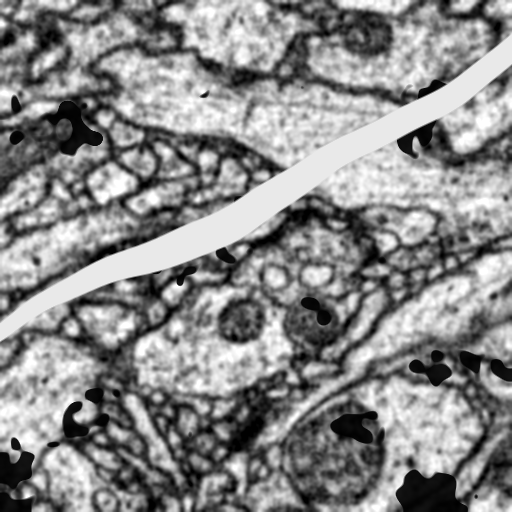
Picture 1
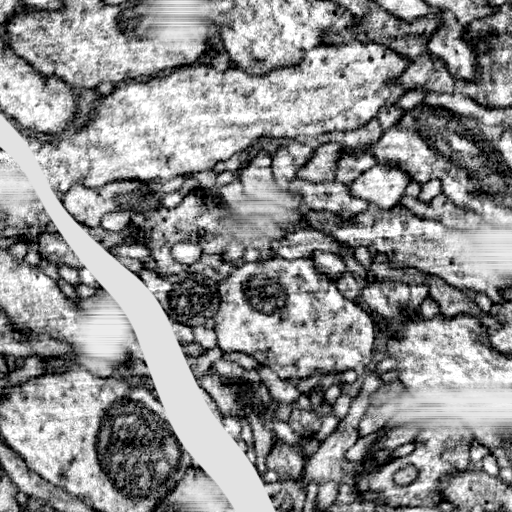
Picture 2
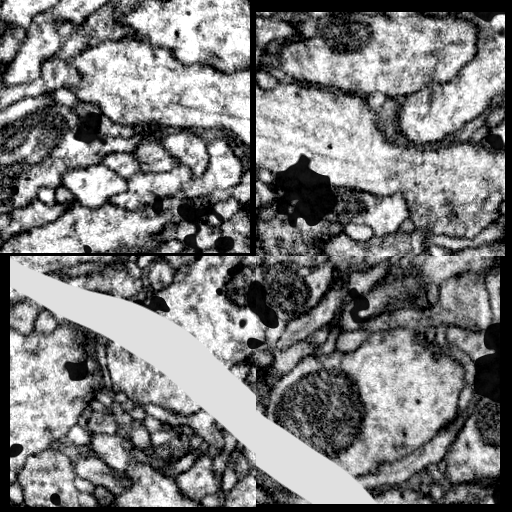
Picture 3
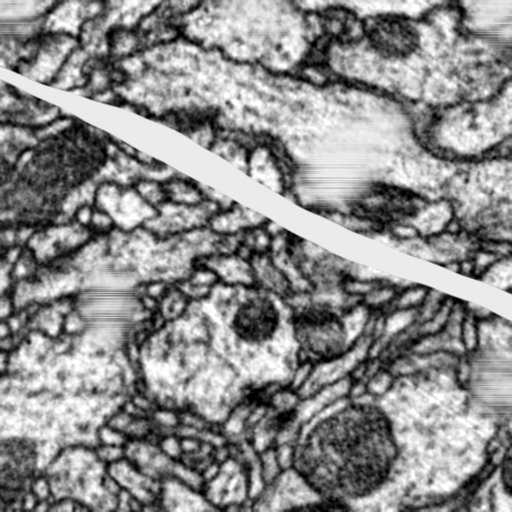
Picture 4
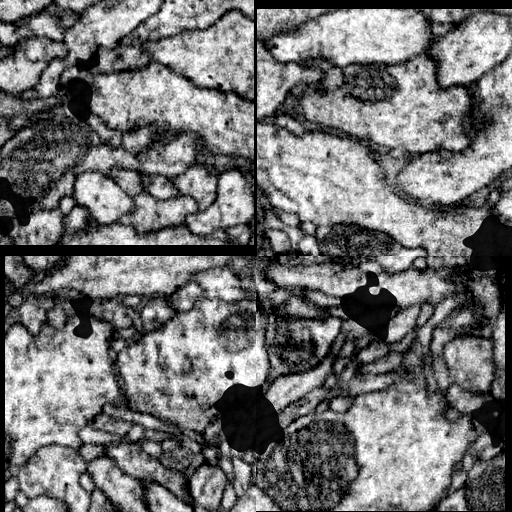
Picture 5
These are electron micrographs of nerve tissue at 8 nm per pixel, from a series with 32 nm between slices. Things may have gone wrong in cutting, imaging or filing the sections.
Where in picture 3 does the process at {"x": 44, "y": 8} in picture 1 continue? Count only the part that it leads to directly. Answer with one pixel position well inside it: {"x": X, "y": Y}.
{"x": 20, "y": 6}

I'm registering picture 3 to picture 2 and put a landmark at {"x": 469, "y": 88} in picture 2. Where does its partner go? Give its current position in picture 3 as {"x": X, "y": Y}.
{"x": 16, "y": 91}

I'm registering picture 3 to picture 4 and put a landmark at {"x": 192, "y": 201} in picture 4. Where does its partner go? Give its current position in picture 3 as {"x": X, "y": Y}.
{"x": 162, "y": 168}

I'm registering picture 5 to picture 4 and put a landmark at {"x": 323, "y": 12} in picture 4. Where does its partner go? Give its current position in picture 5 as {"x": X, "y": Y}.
{"x": 304, "y": 59}

